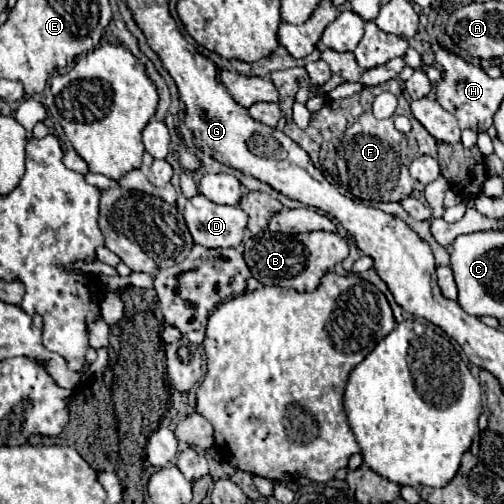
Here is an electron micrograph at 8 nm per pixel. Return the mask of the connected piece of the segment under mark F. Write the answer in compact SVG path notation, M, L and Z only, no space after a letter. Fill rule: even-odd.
M389 80L385 84L379 84L375 88L365 88L357 94L351 96L351 104L355 108L361 108L361 116L357 116L357 120L353 120L353 124L349 124L349 128L345 128L345 136L341 140L343 148L345 148L345 158L347 158L347 166L349 166L349 186L353 196L367 200L367 202L401 202L403 198L407 198L413 192L413 180L409 176L409 168L405 166L405 152L409 148L405 148L403 144L407 142L407 136L401 134L399 130L395 130L393 126L393 118L387 120L377 120L371 112L371 104L373 98L381 92L391 92L399 98L399 106L397 106L397 114L405 114L411 118L413 128L423 128L409 110L409 102L401 96L401 84L397 80Z

